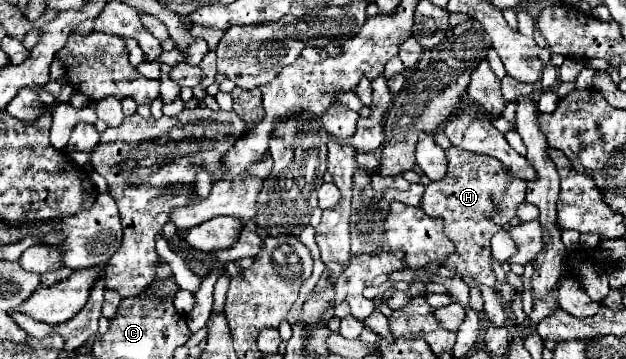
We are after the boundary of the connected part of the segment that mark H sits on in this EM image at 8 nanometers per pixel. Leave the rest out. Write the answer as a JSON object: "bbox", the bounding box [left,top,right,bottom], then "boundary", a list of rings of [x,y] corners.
{"bbox":[420,146,526,286],"boundary":[[[452,146],[452,148],[446,150],[446,158],[448,160],[446,176],[442,180],[430,182],[426,186],[426,192],[422,196],[420,208],[428,216],[440,216],[444,220],[444,232],[448,234],[448,238],[456,246],[454,254],[446,258],[444,266],[450,272],[474,278],[478,284],[494,286],[496,274],[492,270],[492,260],[494,258],[492,258],[492,250],[490,250],[490,240],[492,240],[492,236],[498,230],[502,230],[504,224],[508,224],[516,216],[516,208],[524,202],[524,196],[526,196],[526,182],[520,180],[520,178],[514,178],[496,158],[492,158],[492,156],[486,154],[466,152],[466,150],[460,150],[460,148]]]}

